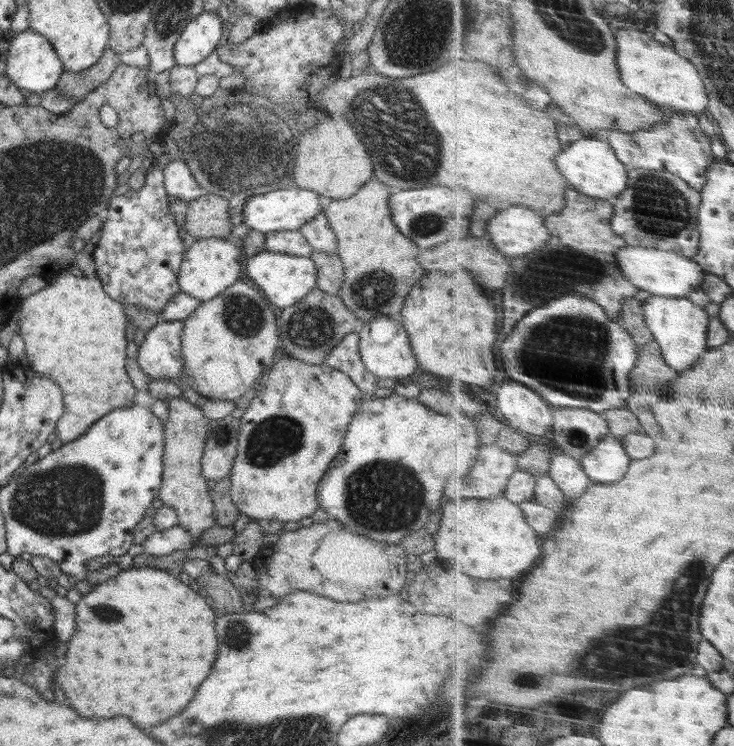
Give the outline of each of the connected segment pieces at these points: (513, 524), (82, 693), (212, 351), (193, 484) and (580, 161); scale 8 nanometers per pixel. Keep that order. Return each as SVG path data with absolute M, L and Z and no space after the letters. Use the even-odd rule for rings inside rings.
M505 495L493 499L456 500L442 508L442 520L433 530L435 550L431 559L439 561L456 572L466 572L476 578L496 580L496 578L516 578L528 568L536 564L536 560L542 556L540 546L540 533L536 532L529 522L527 516L518 503L512 502Z
M132 567L122 569L117 576L95 585L88 594L82 595L75 604L74 622L78 630L70 638L66 664L58 670L56 678L66 692L70 706L78 714L84 718L128 716L136 726L142 726L142 730L150 730L150 726L164 722L188 706L190 698L196 694L198 682L210 674L218 650L214 630L214 612L217 611L208 599L198 595L190 586L195 588L194 585L182 584L178 577L170 576L164 570Z
M241 279L217 297L203 301L183 321L180 376L203 400L243 401L243 396L258 382L261 372L270 369L280 354L278 314L264 292Z
M167 397L167 419L164 423L164 467L162 474L162 486L158 489L159 498L166 506L170 506L177 514L179 524L185 528L189 535L193 538L193 546L202 544L200 535L207 528L213 527L216 522L215 512L216 507L212 503L209 489L211 483L203 476L203 453L205 448L205 441L209 431L210 419L202 412L201 406L190 403L186 398Z
M588 135L580 142L574 142L558 156L558 168L572 182L574 189L582 190L584 194L594 198L612 198L630 186L630 167L618 158L617 150L606 140Z

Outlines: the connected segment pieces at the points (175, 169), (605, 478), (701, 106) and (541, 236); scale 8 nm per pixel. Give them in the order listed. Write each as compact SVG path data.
M174 160L163 169L163 183L167 193L190 202L206 195L206 191L196 182L184 160Z
M610 435L581 463L595 483L615 483L628 474L632 458L626 451L623 439Z
M634 27L617 30L616 34L617 61L626 86L662 108L708 114L710 97L706 81L702 78L699 68L689 58L682 56L674 46L658 42L651 34Z
M514 206L510 210L500 212L488 228L488 236L496 242L496 246L506 254L506 256L524 256L534 250L542 249L553 237L548 226L545 225L545 217L538 214L538 211L528 206Z

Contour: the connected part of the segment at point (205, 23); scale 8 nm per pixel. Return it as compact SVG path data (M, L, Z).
M202 12L184 28L173 49L176 65L194 66L218 48L225 22L216 12Z

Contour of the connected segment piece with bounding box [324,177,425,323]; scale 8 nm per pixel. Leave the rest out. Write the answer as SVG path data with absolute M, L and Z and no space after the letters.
M372 177L356 194L350 198L332 200L324 210L336 235L337 255L345 272L338 295L361 323L380 314L394 318L410 292L408 288L420 280L425 272L416 262L420 250L396 228L392 220L388 201L394 190L392 186Z

